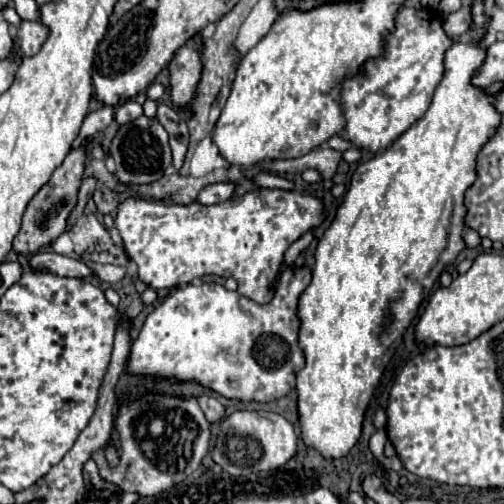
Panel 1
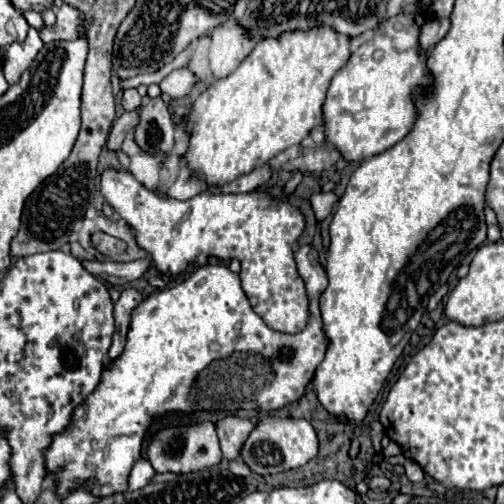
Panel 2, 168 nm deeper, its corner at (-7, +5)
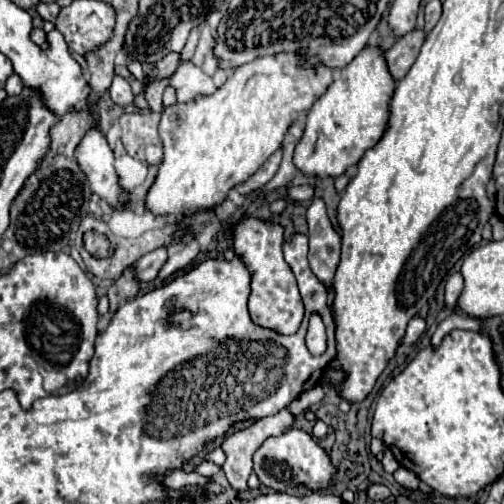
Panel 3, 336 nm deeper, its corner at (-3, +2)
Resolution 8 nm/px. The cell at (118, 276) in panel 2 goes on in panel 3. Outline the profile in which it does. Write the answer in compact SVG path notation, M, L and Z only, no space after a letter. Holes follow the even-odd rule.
M159 247L159 249L143 255L141 259L137 259L131 265L131 269L135 271L139 281L153 281L157 277L157 273L159 273L161 265L165 263L165 259L167 259L167 251L165 251L165 247Z

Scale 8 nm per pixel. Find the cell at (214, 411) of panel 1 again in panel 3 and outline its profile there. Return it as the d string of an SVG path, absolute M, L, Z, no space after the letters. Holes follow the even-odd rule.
M285 407L277 415L257 419L249 427L225 437L221 449L225 451L227 459L221 469L225 471L227 481L231 483L233 489L237 491L247 489L247 477L253 473L251 455L259 449L259 443L263 443L263 439L271 435L281 435L291 425L293 425L293 415L289 413L289 407Z

